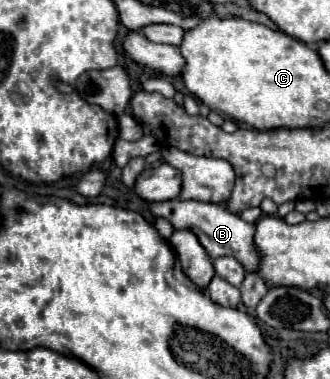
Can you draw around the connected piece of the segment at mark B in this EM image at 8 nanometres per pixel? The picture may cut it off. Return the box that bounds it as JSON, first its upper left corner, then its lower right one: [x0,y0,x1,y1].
[147,200,259,271]

